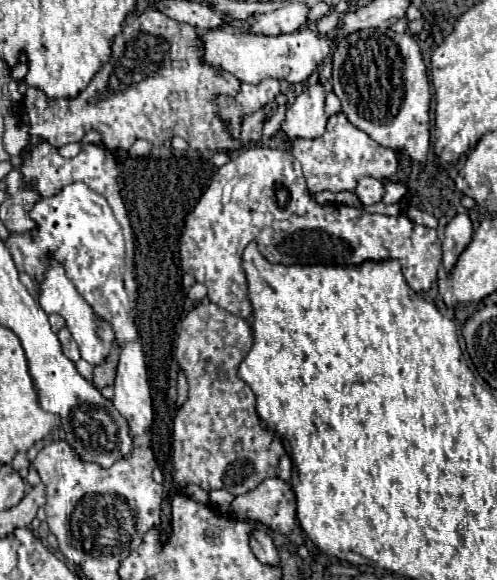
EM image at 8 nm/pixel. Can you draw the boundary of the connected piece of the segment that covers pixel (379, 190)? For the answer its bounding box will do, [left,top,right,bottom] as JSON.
[354,177,384,205]

